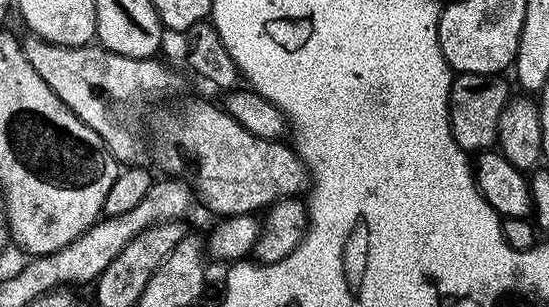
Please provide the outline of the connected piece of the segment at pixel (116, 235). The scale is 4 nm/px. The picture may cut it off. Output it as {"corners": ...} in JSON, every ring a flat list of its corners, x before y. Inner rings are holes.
{"corners":[[180,177,158,178,151,185,151,189,147,189,147,197,143,197,143,201,139,201,139,205,135,205,135,209,131,209,131,213,119,213,112,217,102,218,63,249,53,251,49,255,38,255,33,263,38,263,41,267,49,267,48,286,50,288,61,289,66,285,73,285,69,283,92,284,101,276,103,269,107,269,107,265,111,265,111,261,115,261,115,257,119,257,119,253,123,249,123,245,127,245,127,241,131,241,139,233,143,233,143,229,147,229,152,223,171,223,184,220,186,218,184,215,192,209,193,203,195,204,195,192,184,179]]}

